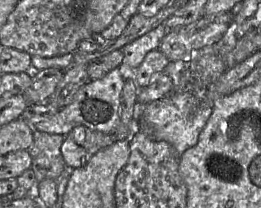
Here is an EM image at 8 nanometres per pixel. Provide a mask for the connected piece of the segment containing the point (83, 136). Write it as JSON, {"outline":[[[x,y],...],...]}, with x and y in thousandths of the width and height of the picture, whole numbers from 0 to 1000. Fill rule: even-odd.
{"outline":[[[295,606],[249,654],[234,736],[257,808],[307,808],[364,736],[425,702],[444,673],[448,654],[437,639],[395,639]]]}

